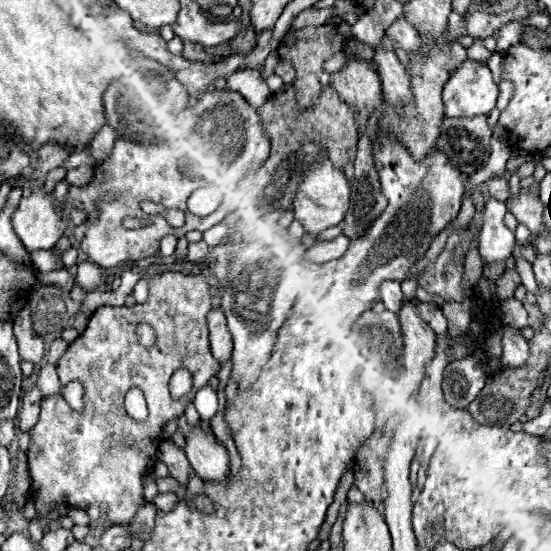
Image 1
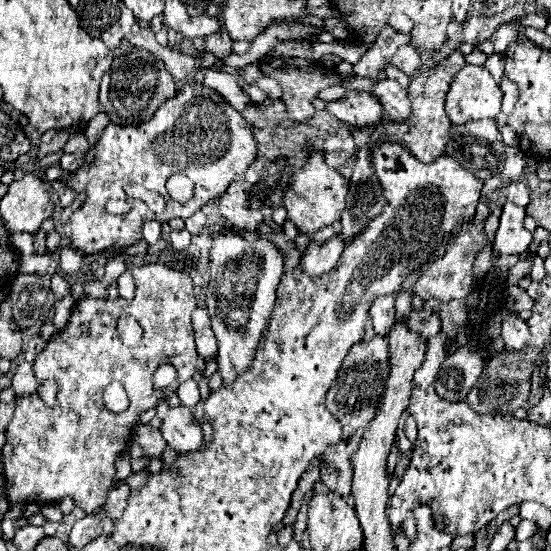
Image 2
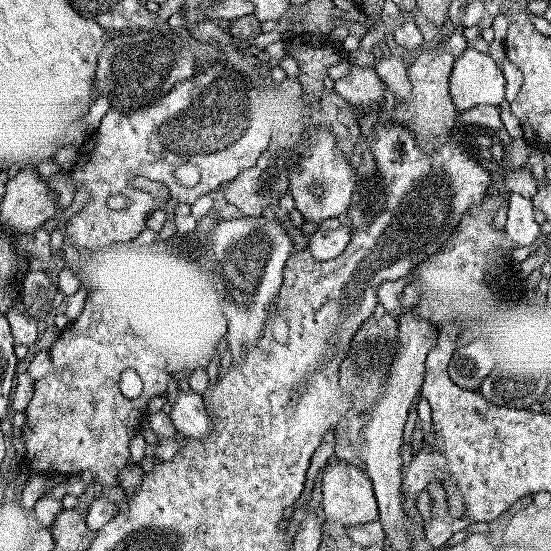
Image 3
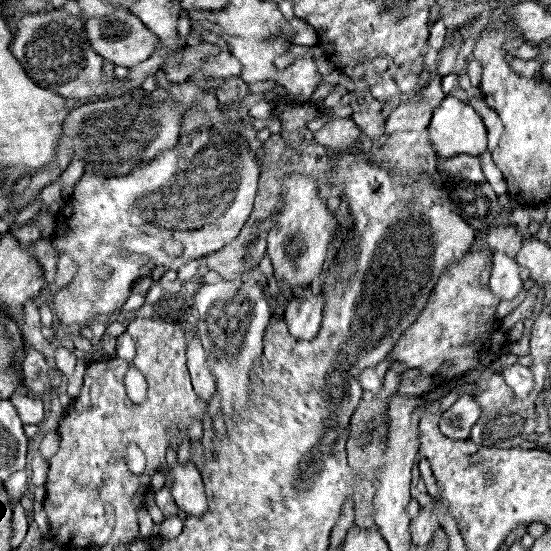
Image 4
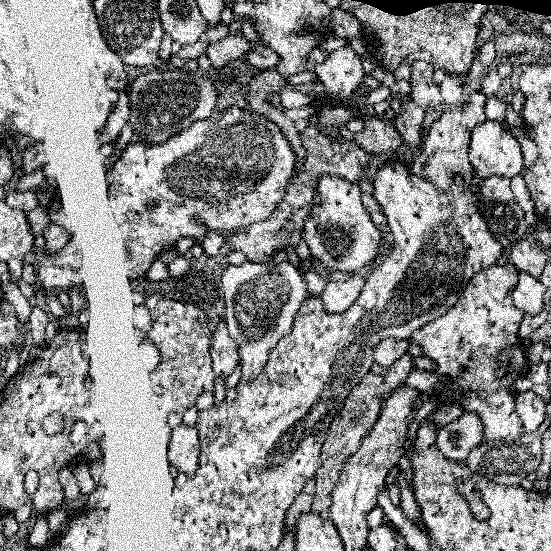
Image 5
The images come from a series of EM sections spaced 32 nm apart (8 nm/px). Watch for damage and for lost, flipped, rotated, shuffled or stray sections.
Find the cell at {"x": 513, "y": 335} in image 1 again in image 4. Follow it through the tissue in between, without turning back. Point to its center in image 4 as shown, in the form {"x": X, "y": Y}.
{"x": 520, "y": 378}

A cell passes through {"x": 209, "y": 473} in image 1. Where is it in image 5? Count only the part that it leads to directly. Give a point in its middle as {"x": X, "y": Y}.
{"x": 183, "y": 449}

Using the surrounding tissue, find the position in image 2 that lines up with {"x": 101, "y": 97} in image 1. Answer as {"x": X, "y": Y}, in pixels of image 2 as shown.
{"x": 98, "y": 88}

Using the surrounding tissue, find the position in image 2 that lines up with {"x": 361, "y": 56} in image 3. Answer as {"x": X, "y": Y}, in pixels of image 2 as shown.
{"x": 355, "y": 79}

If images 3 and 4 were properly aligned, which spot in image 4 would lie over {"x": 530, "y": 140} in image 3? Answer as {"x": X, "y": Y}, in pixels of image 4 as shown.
{"x": 514, "y": 195}

